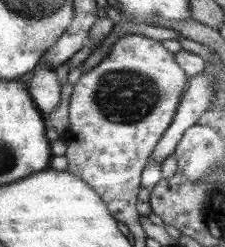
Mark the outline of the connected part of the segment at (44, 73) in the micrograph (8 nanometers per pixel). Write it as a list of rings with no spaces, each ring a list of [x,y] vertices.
[[[34,69],[34,75],[28,79],[26,88],[29,94],[33,95],[33,101],[38,105],[38,109],[46,115],[52,112],[61,99],[61,86],[52,69]]]

